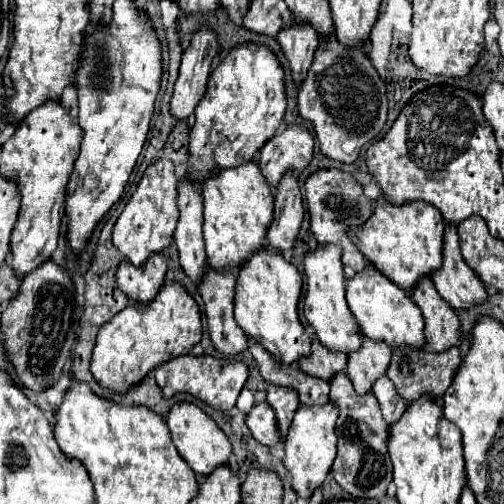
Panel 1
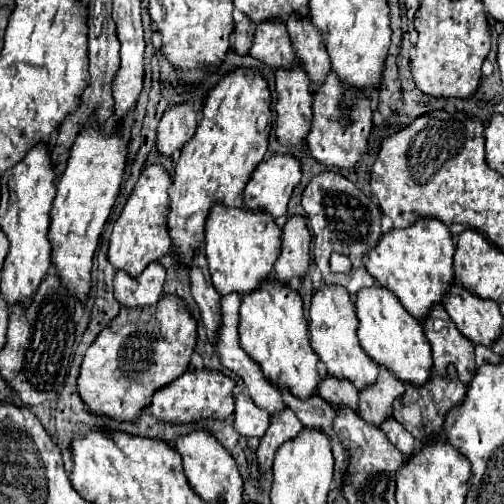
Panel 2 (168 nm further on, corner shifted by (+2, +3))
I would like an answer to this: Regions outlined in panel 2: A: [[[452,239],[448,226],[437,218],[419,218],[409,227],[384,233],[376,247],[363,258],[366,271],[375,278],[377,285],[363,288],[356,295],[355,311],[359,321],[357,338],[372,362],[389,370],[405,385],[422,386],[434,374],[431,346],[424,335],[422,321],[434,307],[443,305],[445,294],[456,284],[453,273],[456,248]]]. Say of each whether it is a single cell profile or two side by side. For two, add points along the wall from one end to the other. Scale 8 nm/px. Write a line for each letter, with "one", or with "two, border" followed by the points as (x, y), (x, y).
A: two, border (377, 285), (388, 289), (412, 315), (421, 321)

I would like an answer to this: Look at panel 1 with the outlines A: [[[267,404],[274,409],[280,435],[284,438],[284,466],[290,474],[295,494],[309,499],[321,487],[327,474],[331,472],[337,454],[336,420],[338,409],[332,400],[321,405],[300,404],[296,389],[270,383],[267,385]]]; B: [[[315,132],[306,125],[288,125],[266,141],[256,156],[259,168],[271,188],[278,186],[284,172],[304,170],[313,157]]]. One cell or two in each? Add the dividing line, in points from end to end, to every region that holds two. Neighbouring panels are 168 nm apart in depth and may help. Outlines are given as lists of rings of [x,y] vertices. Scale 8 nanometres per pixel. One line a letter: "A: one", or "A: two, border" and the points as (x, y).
A: two, border (300, 404), (292, 415), (284, 438)
B: one

